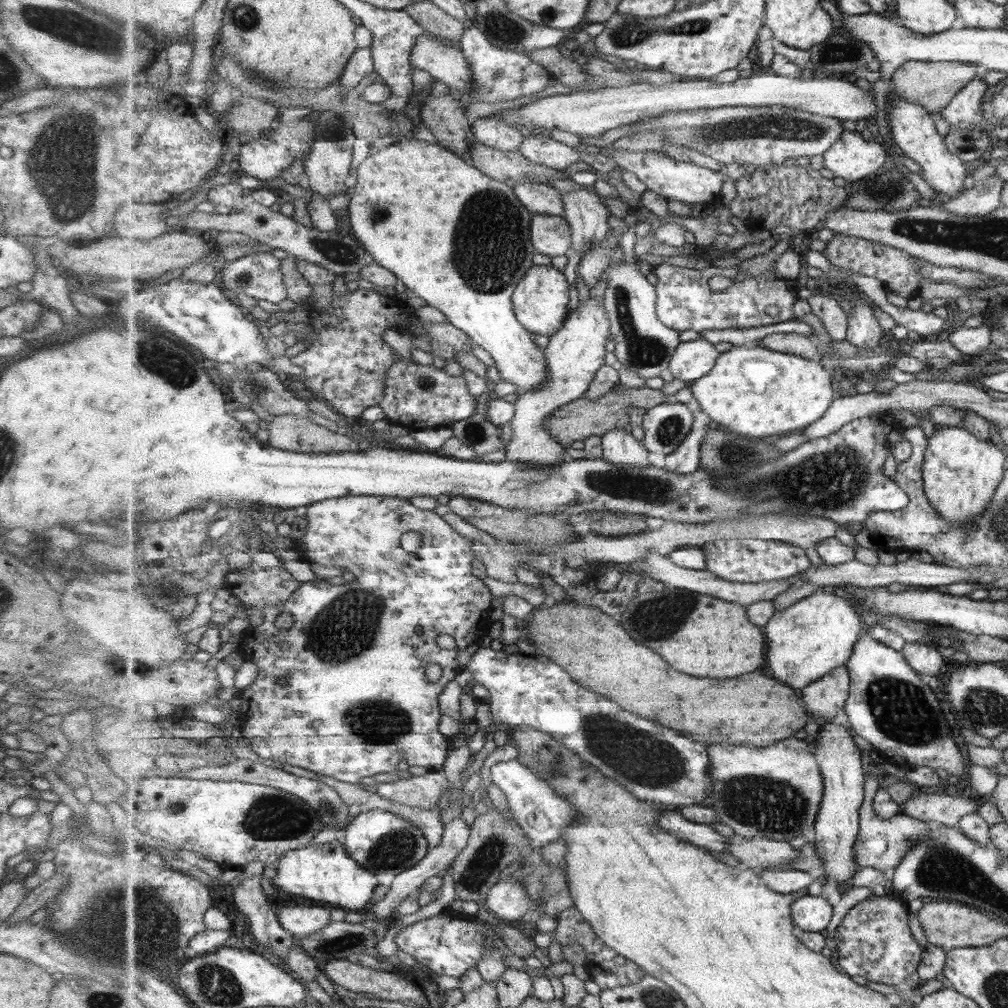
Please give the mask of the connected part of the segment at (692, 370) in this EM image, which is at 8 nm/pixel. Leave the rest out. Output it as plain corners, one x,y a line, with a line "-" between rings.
705,337
681,342
671,359
669,369
674,378
693,383
713,370
720,354
715,344

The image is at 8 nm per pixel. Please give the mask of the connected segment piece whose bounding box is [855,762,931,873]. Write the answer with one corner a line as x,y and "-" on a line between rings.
873,763
866,765
867,778
865,778
865,798
863,798
863,806
859,808
859,836
855,843
855,862
862,868
875,868
882,872
891,873
896,869
905,855
909,853
909,849
919,841
929,837
931,833
931,825
925,821
913,818
901,812
889,820
877,816
874,812
873,800
877,790
877,775
872,771

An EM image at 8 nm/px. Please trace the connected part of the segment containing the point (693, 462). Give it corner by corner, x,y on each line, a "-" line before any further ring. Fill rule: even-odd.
708,426
693,430
676,452
666,456
664,468
681,475
697,473
702,464
702,444
708,430

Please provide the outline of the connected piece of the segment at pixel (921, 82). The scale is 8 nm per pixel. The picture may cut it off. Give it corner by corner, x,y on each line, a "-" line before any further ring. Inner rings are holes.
917,62
903,64
892,76
893,90
903,98
915,104
923,105
930,113
941,112
951,101
979,76
982,69
975,64
965,62

